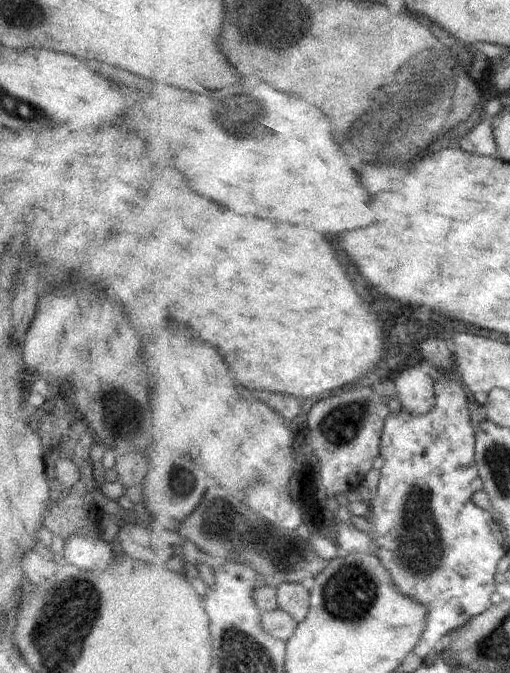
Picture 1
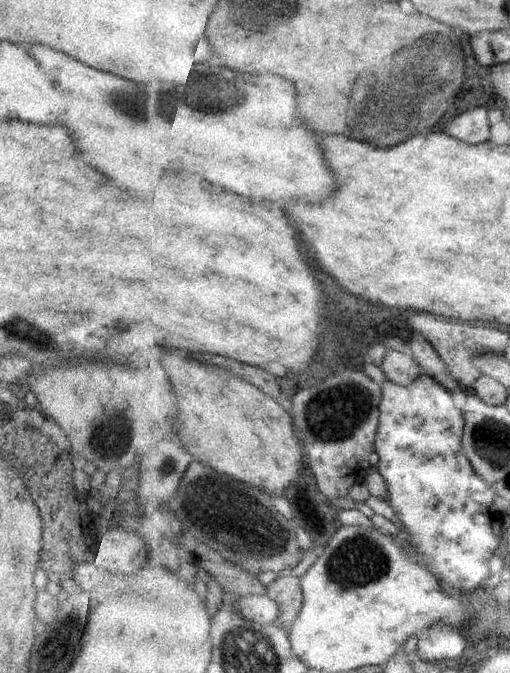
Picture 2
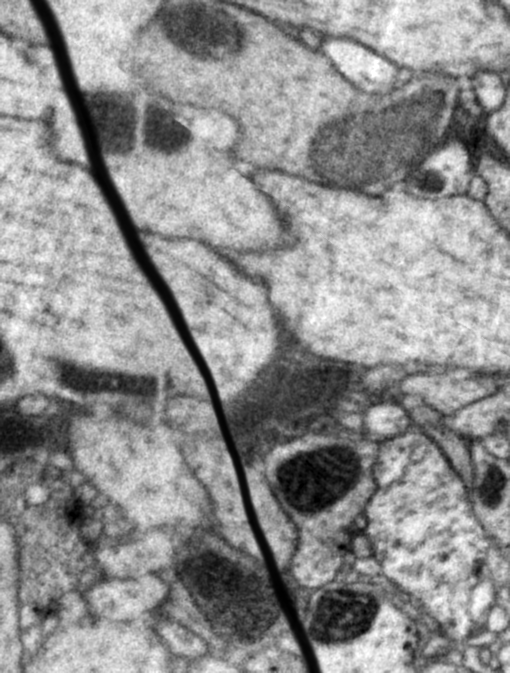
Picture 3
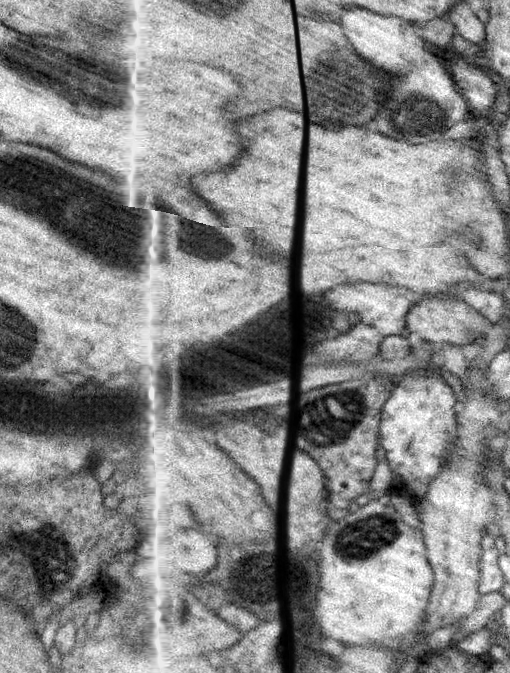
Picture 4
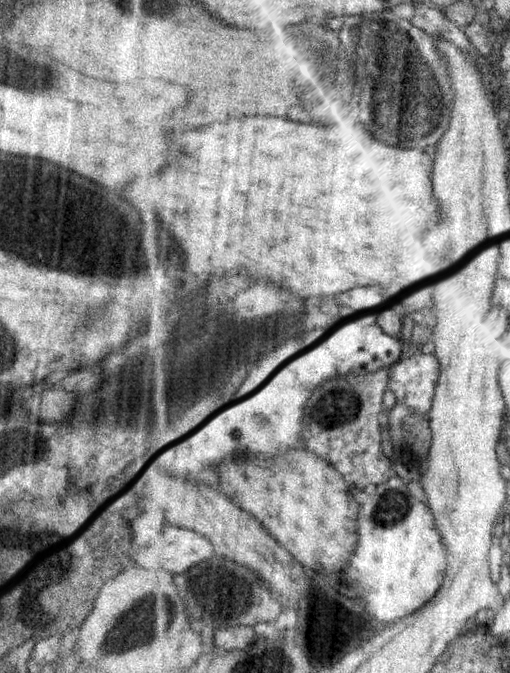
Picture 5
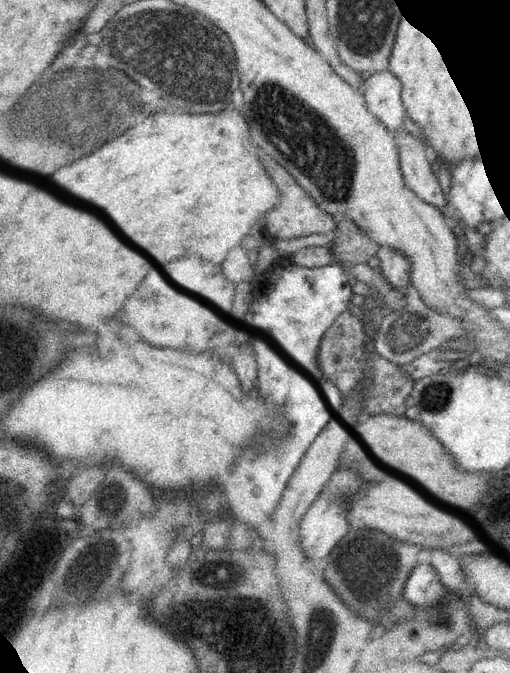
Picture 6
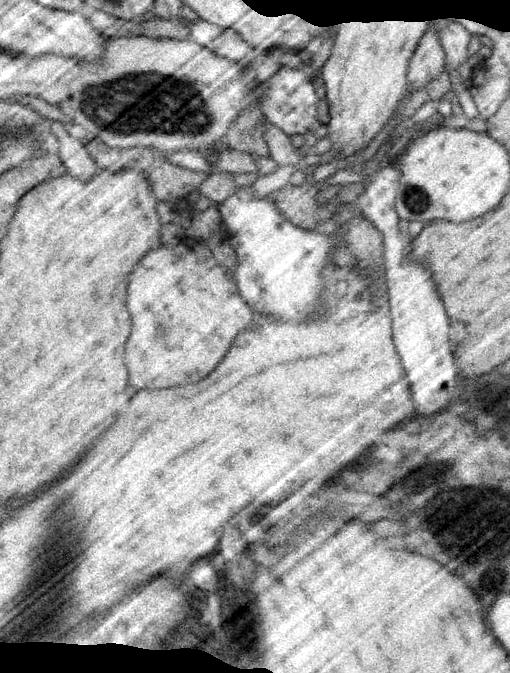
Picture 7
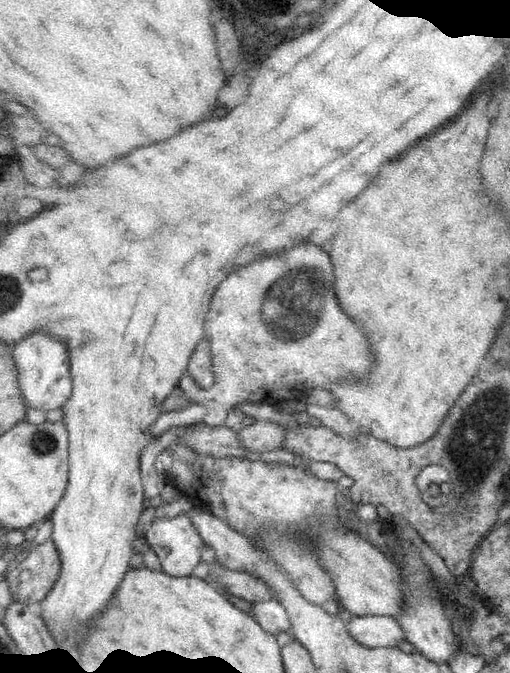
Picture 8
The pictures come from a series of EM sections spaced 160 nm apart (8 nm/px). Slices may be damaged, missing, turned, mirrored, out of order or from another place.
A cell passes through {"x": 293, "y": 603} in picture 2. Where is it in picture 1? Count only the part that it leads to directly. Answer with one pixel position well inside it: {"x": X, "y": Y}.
{"x": 294, "y": 598}

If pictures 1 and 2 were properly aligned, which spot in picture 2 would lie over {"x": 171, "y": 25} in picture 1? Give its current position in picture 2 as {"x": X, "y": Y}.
{"x": 182, "y": 41}

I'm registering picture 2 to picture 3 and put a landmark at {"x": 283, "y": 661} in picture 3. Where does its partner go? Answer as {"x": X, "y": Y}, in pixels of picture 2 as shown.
{"x": 283, "y": 603}

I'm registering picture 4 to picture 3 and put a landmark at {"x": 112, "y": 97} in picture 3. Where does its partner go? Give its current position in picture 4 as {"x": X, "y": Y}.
{"x": 122, "y": 62}

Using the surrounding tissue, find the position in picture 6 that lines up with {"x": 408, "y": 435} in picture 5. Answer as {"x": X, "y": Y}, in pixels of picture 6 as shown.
{"x": 409, "y": 335}

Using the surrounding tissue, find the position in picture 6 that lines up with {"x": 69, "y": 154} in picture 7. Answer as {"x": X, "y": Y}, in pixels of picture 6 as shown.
{"x": 216, "y": 115}

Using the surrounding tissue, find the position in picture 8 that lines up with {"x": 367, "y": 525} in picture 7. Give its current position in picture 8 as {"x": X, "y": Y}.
{"x": 79, "y": 115}

